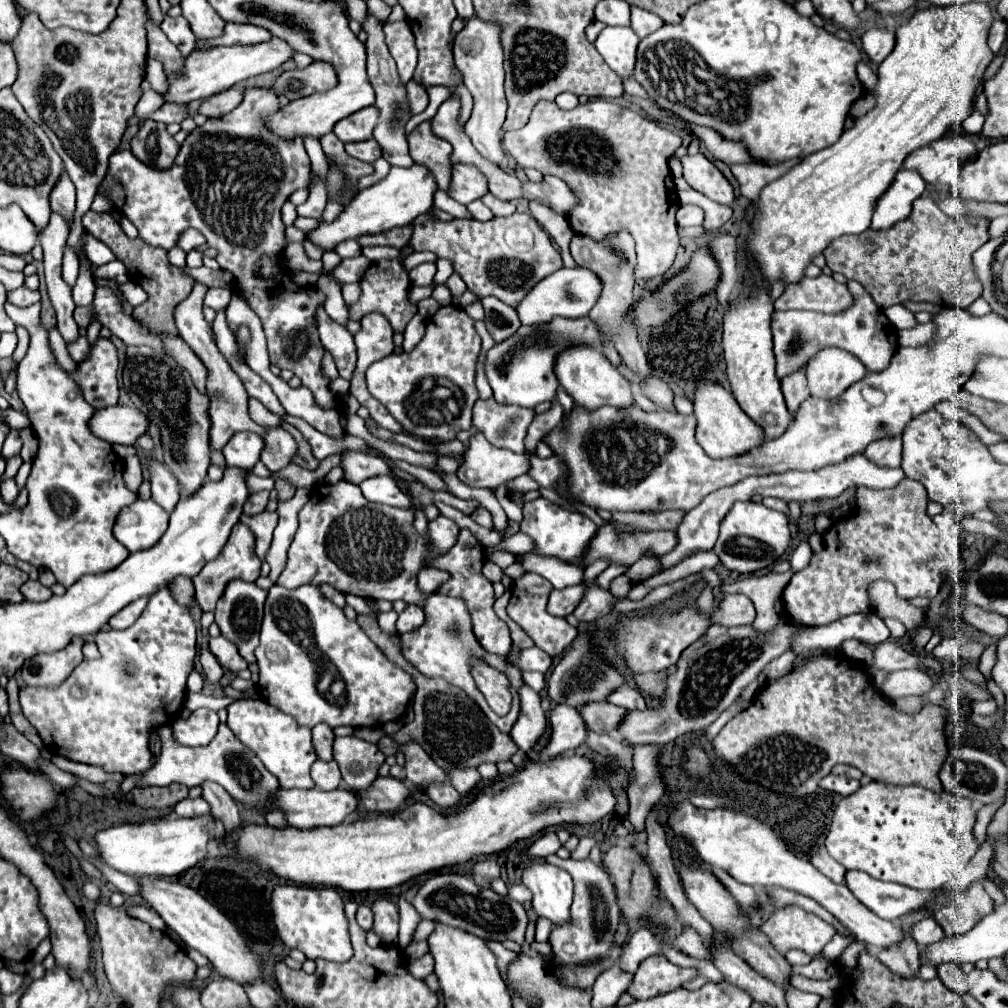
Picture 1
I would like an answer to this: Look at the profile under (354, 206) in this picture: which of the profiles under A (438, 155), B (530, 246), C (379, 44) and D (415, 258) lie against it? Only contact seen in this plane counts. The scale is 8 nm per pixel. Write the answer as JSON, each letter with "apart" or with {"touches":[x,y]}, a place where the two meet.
{"A":{"touches":[430,172]},"B":{"touches":[420,215]},"C":{"touches":[403,166]},"D":"apart"}

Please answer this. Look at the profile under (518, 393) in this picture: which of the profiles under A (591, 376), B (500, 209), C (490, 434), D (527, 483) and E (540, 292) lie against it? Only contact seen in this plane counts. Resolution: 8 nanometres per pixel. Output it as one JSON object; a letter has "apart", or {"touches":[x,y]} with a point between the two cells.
{"A":{"touches":[568,350]},"B":"apart","C":{"touches":[511,404]},"D":"apart","E":{"touches":[554,316]}}

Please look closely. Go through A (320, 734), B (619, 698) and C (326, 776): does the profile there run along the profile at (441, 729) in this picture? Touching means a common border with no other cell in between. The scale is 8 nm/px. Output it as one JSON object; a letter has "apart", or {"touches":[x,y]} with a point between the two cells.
{"A":"apart","B":"apart","C":"apart"}

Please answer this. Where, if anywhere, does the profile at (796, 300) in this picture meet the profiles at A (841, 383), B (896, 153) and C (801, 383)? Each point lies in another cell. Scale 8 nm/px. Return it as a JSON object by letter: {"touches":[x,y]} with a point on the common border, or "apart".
{"A":"apart","B":{"touches":[795,283]},"C":"apart"}

